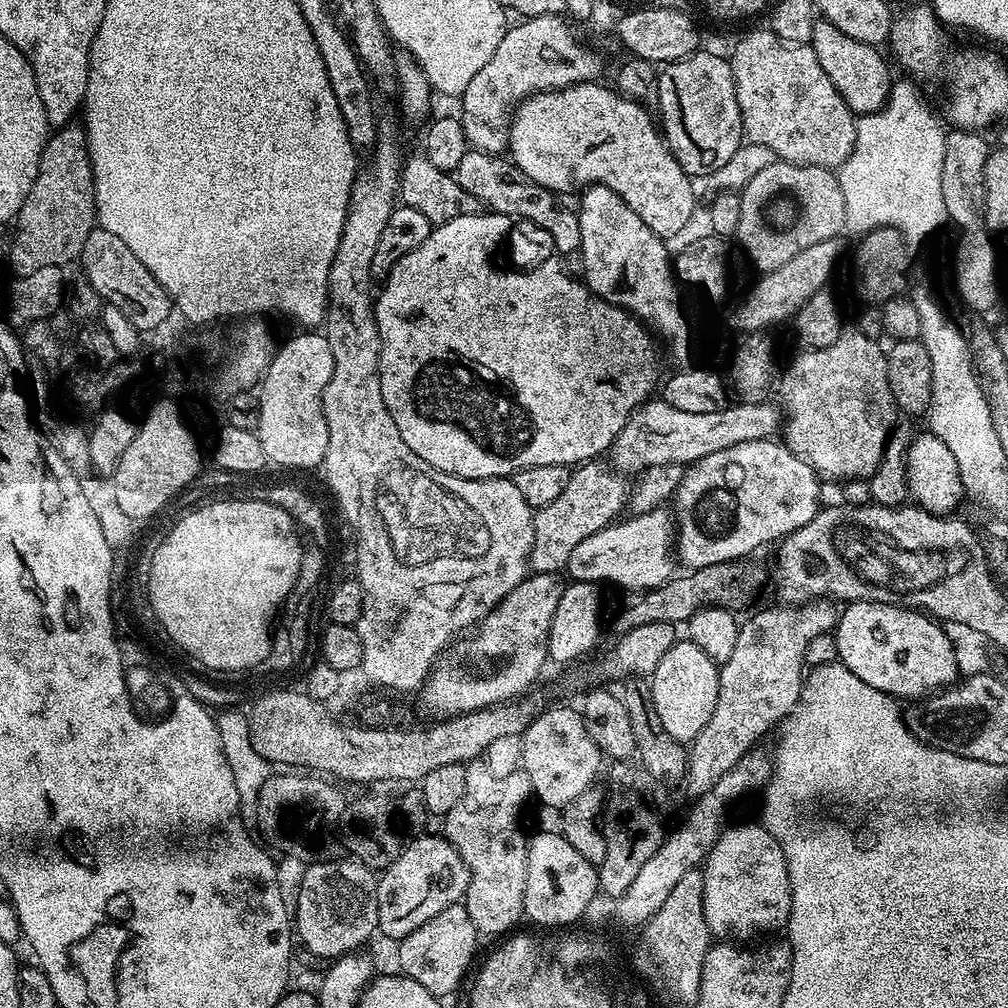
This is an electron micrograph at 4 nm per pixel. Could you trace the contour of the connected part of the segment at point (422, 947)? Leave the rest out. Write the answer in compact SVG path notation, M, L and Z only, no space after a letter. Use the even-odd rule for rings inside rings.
M463 903L449 904L430 922L418 926L409 936L399 941L400 968L403 975L409 976L437 998L445 998L464 980L468 967L472 964L472 955L476 952L476 928L467 907Z

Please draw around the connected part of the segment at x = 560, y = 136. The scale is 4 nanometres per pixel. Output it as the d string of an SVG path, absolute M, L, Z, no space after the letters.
M576 82L551 92L533 92L529 99L519 101L510 116L507 155L527 180L541 184L543 188L557 194L565 194L571 188L609 188L630 206L630 210L634 210L634 214L638 214L638 218L642 218L656 237L678 235L687 226L698 197L692 191L691 179L658 131L653 113L651 116L645 105L628 99L615 87L603 88L600 84L588 83Z

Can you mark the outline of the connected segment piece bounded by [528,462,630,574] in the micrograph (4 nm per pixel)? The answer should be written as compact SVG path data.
M588 462L577 467L571 473L566 490L554 498L545 508L539 509L532 517L532 549L528 562L533 573L559 573L567 565L570 554L574 554L574 546L582 542L582 538L590 538L598 530L607 528L613 523L616 511L620 508L620 499L627 497L629 485L624 485L625 477L615 471L603 472L595 468L595 463Z

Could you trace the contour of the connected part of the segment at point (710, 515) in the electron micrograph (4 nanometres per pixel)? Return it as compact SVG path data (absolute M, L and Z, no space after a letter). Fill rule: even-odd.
M771 439L742 442L738 446L706 454L706 458L683 469L680 485L674 493L674 552L678 560L680 555L681 562L688 564L684 566L705 568L727 560L736 562L748 558L755 548L771 540L779 542L815 518L818 511L816 499L822 496L816 473L786 448L774 443Z

